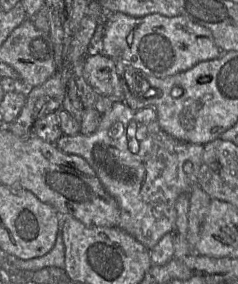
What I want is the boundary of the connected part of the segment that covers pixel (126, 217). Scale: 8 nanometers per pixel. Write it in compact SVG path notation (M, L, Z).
M115 102L112 108L102 116L101 123L94 133L90 135L79 133L75 136L63 135L55 142L55 145L62 152L78 155L90 164L96 172L104 189L116 200L119 206L120 216L117 228L133 236L149 250L151 250L165 234L172 232L176 220L175 205L178 196L181 194L189 194L195 186L199 185L198 174L202 164L204 146L202 144L180 141L165 133L159 126L156 112L149 107L141 110L133 110L124 102Z

